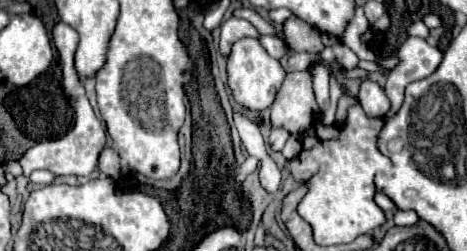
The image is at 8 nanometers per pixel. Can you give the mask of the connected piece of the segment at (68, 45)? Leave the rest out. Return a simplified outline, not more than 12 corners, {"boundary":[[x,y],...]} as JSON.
{"boundary":[[55,24],[63,88],[75,104],[73,128],[21,156],[23,176],[43,168],[89,176],[105,132],[75,70],[79,34]]}

